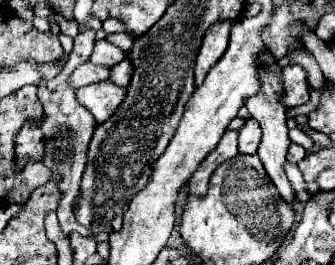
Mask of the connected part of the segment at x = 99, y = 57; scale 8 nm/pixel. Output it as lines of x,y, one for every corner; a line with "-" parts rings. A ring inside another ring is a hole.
97,40
95,42
95,50
91,54
91,62
99,64
99,66
107,66
113,68
115,64
119,64
125,58
125,52
117,46
113,46
109,40

